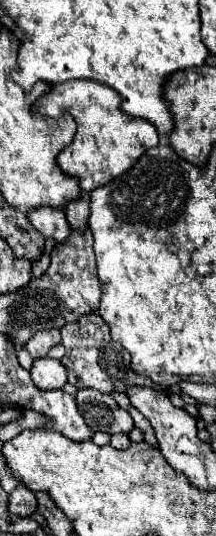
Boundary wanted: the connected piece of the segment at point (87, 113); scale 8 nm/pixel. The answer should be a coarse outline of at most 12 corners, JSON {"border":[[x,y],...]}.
{"border":[[99,82],[51,84],[33,112],[73,116],[59,164],[85,192],[159,144]]}

